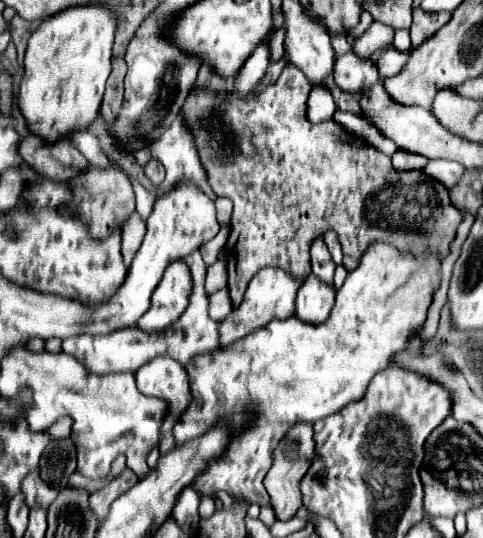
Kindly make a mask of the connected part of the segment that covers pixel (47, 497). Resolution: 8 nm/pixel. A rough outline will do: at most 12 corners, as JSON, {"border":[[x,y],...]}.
{"border":[[37,470],[21,484],[29,508],[45,508],[59,494]]}

